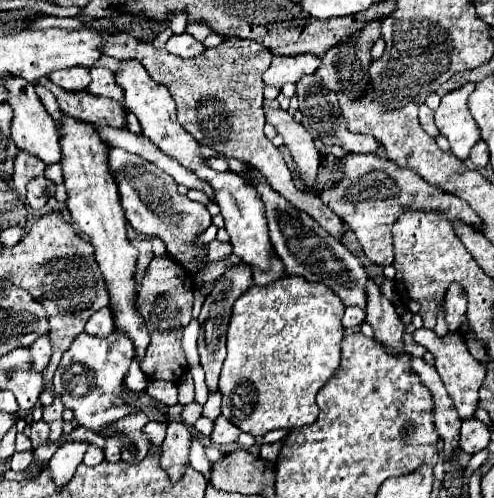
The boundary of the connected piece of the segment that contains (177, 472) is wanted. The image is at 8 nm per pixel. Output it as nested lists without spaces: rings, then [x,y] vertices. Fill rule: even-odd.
[[[168,423],[166,439],[162,443],[162,455],[160,455],[160,465],[168,473],[172,481],[178,481],[186,467],[190,465],[190,443],[192,443],[192,433],[184,423]]]

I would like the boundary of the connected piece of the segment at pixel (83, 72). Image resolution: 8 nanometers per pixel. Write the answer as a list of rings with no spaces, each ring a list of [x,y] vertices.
[[[70,67],[70,69],[60,69],[50,75],[50,81],[56,83],[58,87],[66,91],[80,91],[86,89],[90,83],[90,73],[86,67]]]

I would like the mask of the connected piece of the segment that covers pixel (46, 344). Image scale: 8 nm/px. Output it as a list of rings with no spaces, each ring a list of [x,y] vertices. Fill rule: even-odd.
[[[48,335],[40,337],[40,339],[30,347],[30,351],[32,351],[32,365],[36,365],[34,369],[44,371],[44,367],[48,367],[50,357],[52,357],[52,343],[50,343]]]

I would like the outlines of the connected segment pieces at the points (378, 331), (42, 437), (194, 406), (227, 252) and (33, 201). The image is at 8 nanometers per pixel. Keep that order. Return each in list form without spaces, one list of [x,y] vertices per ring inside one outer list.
[[[370,281],[366,285],[368,291],[368,309],[366,309],[366,323],[372,325],[374,337],[392,349],[404,349],[402,333],[404,323],[400,321],[400,315],[396,313],[394,305],[380,293],[378,285]]]
[[[34,421],[32,423],[32,427],[30,427],[30,441],[32,441],[34,449],[48,441],[48,433],[50,433],[50,427],[44,421]]]
[[[194,401],[190,405],[184,405],[184,411],[182,411],[182,419],[188,423],[188,425],[194,425],[198,419],[202,417],[202,407]]]
[[[210,243],[210,261],[222,261],[222,259],[226,259],[226,257],[230,257],[232,255],[232,247],[230,247],[230,243]]]
[[[38,177],[38,179],[32,179],[28,183],[28,195],[26,195],[26,201],[32,209],[40,209],[46,205],[46,201],[50,197],[54,197],[54,191],[56,191],[56,185],[46,179],[46,177]]]

